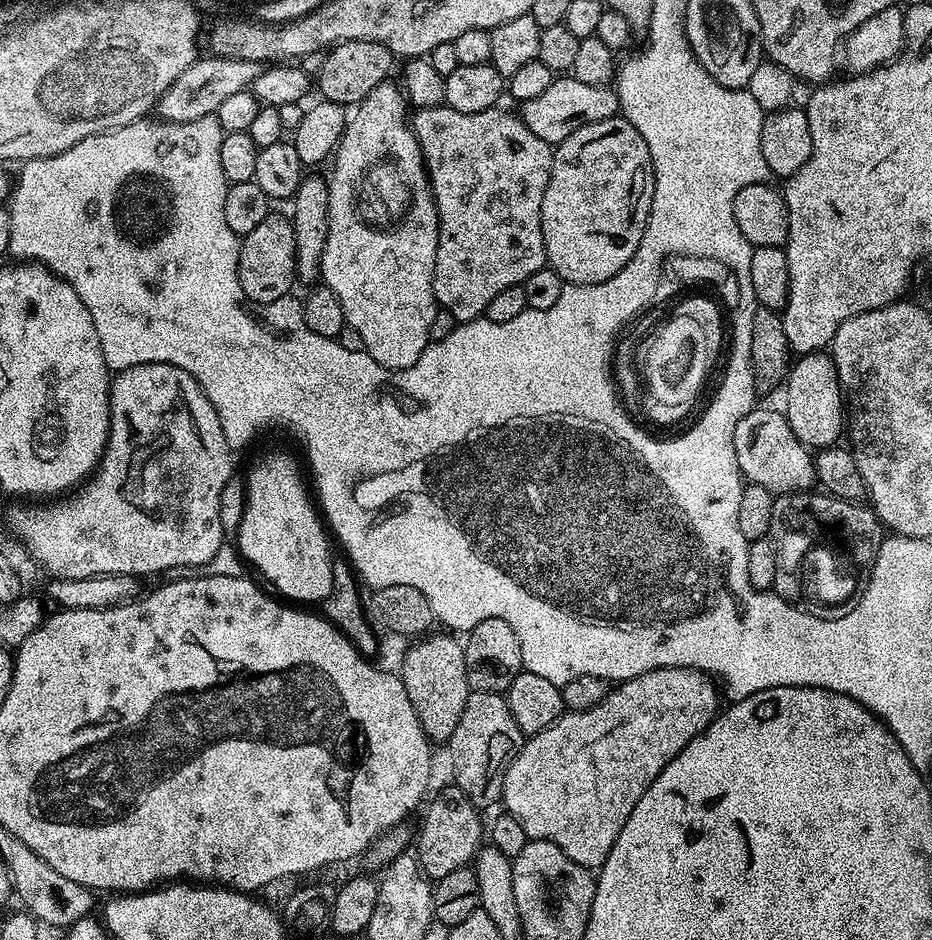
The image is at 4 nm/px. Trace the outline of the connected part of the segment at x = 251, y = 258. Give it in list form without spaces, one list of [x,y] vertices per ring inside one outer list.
[[[269,214],[240,241],[238,282],[244,291],[244,298],[253,305],[263,306],[289,295],[293,291],[295,274],[296,243],[291,219],[287,215]]]

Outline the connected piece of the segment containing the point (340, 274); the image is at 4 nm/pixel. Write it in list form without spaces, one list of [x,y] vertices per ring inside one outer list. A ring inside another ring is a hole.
[[[392,82],[380,84],[370,92],[361,104],[355,107],[340,139],[340,145],[336,147],[335,160],[336,165],[332,168],[332,176],[327,177],[330,190],[330,230],[326,234],[326,250],[322,254],[322,262],[320,263],[320,280],[323,287],[334,290],[338,302],[342,302],[345,325],[358,330],[359,337],[365,343],[365,352],[374,358],[374,362],[378,362],[384,368],[409,368],[414,366],[418,362],[418,358],[422,358],[422,354],[428,349],[430,326],[438,311],[436,295],[432,289],[432,279],[436,265],[440,219],[436,213],[436,199],[432,196],[432,186],[428,178],[428,169],[424,163],[424,155],[415,134],[412,133],[410,108],[405,93],[399,85],[394,86]]]

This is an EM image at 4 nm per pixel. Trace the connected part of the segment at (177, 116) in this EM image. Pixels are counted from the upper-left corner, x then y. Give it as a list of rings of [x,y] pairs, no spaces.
[[[213,54],[197,58],[190,67],[182,70],[178,78],[162,94],[158,105],[159,119],[173,124],[174,122],[194,122],[203,116],[216,113],[218,106],[222,106],[225,98],[230,94],[238,94],[251,89],[254,78],[262,71],[262,64],[258,61],[244,61],[238,58],[222,57]]]

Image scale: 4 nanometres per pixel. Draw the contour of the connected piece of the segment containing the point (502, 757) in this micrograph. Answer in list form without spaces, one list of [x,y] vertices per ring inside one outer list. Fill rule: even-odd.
[[[469,691],[462,718],[458,718],[450,741],[452,768],[456,771],[455,787],[461,788],[477,806],[492,804],[495,800],[497,803],[504,795],[506,770],[524,747],[525,739],[501,693]]]

